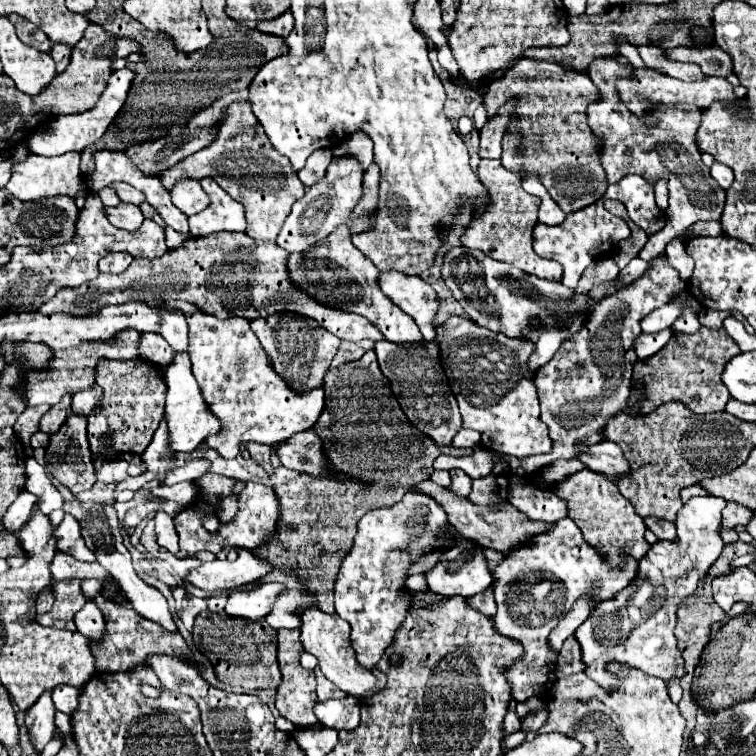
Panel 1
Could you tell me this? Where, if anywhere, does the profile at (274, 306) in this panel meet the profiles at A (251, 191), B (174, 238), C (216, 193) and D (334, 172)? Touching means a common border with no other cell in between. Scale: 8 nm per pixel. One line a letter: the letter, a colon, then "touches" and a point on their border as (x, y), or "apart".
A: touches (257, 238)
B: touches (180, 245)
C: touches (218, 232)
D: touches (282, 247)

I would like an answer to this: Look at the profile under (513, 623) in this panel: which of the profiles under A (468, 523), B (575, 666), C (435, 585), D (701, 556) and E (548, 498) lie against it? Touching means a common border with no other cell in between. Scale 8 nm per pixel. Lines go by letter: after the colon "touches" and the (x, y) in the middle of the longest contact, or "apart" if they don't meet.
A: touches (529, 538)
B: touches (555, 666)
C: touches (492, 579)
D: touches (622, 589)
E: touches (559, 520)

